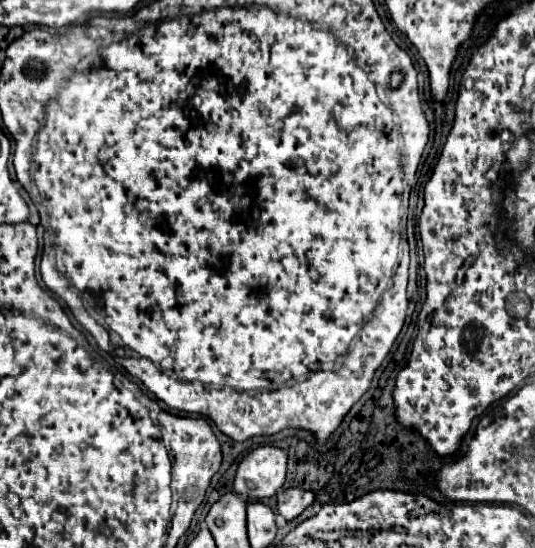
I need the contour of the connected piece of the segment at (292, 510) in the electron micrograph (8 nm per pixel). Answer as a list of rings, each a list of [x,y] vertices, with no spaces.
[[[291,487],[285,489],[283,493],[279,493],[277,497],[277,505],[279,505],[279,513],[289,521],[295,519],[303,509],[307,509],[313,503],[313,493],[305,491],[301,487]]]

